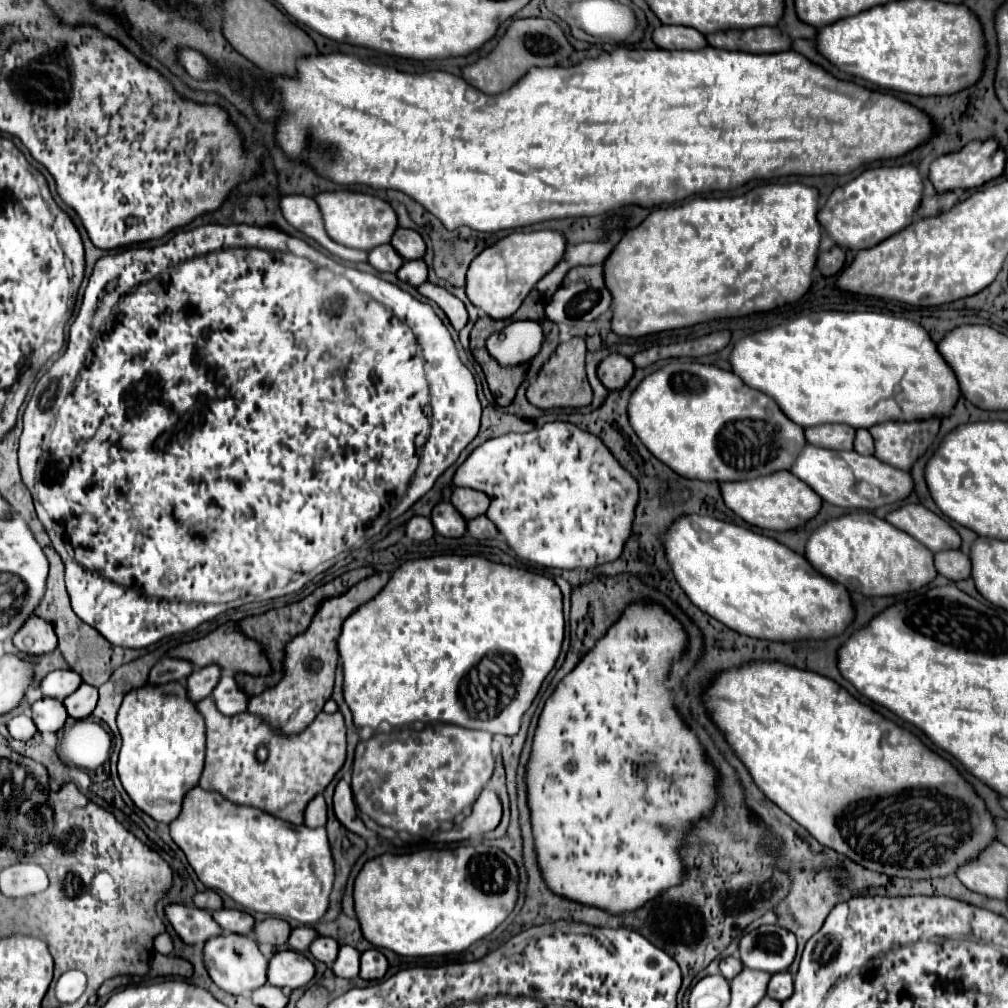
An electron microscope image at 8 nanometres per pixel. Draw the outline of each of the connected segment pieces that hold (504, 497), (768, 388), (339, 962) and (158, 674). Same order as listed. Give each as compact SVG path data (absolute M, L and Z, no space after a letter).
M549 422L525 434L505 434L475 448L453 476L455 486L471 486L491 498L487 518L499 526L517 556L547 568L593 570L613 562L623 552L623 542L631 536L639 484L615 460L605 444L591 432L569 422Z
M817 312L801 316L771 330L745 336L733 346L729 360L733 372L743 378L747 386L769 394L779 408L803 428L839 422L857 430L889 420L931 418L931 414L945 418L953 412L961 396L955 374L951 374L947 362L939 358L939 350L935 350L935 342L927 330L913 320L877 312Z
M341 946L339 956L337 956L335 964L333 964L335 976L355 978L359 974L359 956L361 956L361 952L355 950L353 946Z
M161 658L151 674L149 674L149 682L151 684L165 684L165 682L171 682L171 680L179 680L179 682L185 682L187 676L193 672L193 664L187 662L187 660L177 660L177 658Z

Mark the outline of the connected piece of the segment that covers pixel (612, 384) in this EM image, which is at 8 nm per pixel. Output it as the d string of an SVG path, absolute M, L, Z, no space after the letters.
M611 354L599 364L597 376L607 390L623 390L627 386L627 382L631 380L633 372L635 372L635 368L629 358L621 356L621 354Z

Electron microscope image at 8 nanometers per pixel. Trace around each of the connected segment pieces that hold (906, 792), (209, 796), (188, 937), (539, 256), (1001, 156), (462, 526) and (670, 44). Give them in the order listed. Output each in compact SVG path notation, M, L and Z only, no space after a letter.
M751 662L737 670L727 670L717 676L713 686L707 690L707 708L713 716L713 722L725 732L729 744L737 752L737 756L745 762L745 766L751 770L751 776L755 784L765 792L769 800L773 800L779 808L783 808L795 822L799 822L809 834L815 834L823 846L833 848L839 854L845 854L855 864L861 864L863 868L875 870L879 874L895 876L895 878L911 878L911 880L923 880L923 878L943 878L949 874L955 874L955 870L963 864L975 858L983 846L989 846L997 840L997 824L989 816L989 810L985 802L977 796L975 788L957 772L955 766L951 766L945 758L941 758L937 752L929 750L915 734L909 730L897 726L893 720L883 718L879 712L869 708L867 704L861 704L855 696L851 696L845 688L841 688L831 678L825 678L815 672L799 670L793 666L785 666L781 662Z
M195 786L195 790L189 790L187 798L183 798L181 814L169 824L169 830L173 842L185 852L197 878L207 888L229 894L247 910L279 918L295 918L301 924L315 924L325 914L335 878L325 828L291 826L289 822L283 822L281 818L275 818L263 810L255 810L253 806L235 806L221 794Z
M171 904L165 908L165 914L185 944L207 942L209 938L223 934L223 928L213 920L211 912L201 908Z
M555 230L513 232L473 258L467 270L465 294L471 300L471 304L475 308L481 308L489 318L507 320L521 306L521 302L533 290L533 286L549 270L553 270L553 266L557 266L559 258L563 258L563 252L565 238Z
M995 140L971 142L961 152L933 160L929 166L929 182L933 184L937 194L951 190L969 190L969 188L979 188L989 180L995 180L997 176L1001 176L1003 168L1005 168L1005 152L999 148Z
M439 502L431 512L431 520L441 536L459 538L467 532L465 518L455 510L455 506L451 506L451 502Z
M661 26L655 30L653 40L665 50L703 50L707 46L705 34L689 26Z

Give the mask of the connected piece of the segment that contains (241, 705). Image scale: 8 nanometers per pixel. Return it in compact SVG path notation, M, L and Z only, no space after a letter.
M225 670L221 674L221 680L215 686L211 696L213 696L219 712L223 712L227 716L233 716L233 714L239 714L239 712L247 712L249 696L237 686L231 670Z

